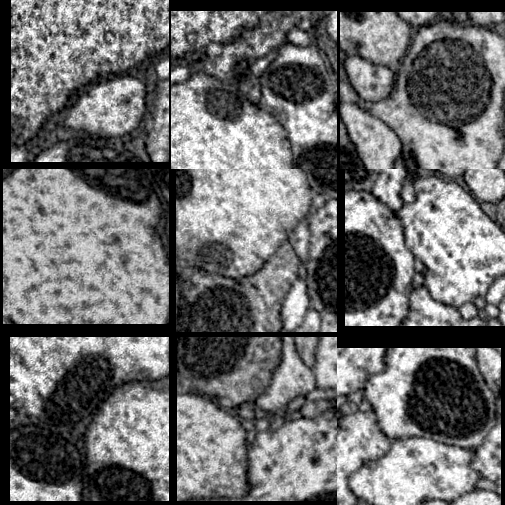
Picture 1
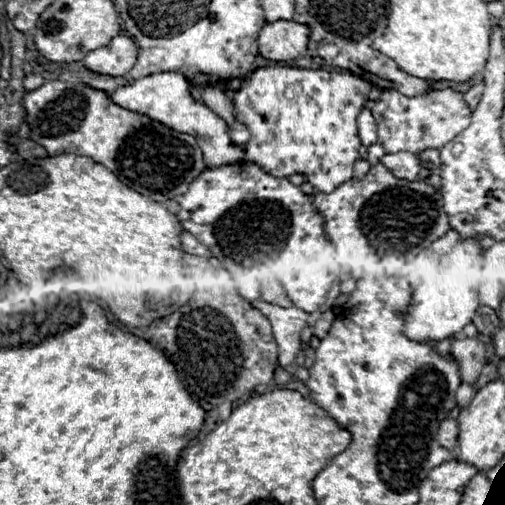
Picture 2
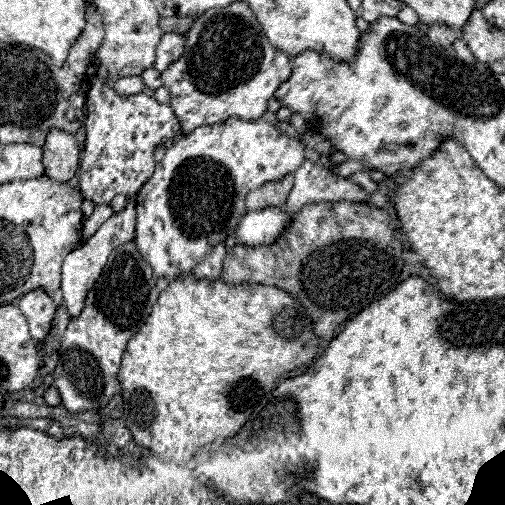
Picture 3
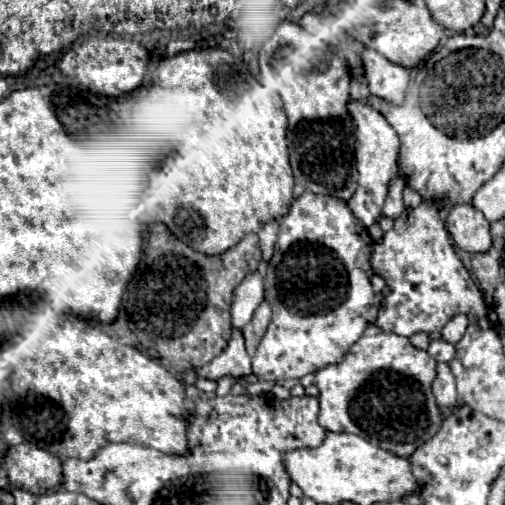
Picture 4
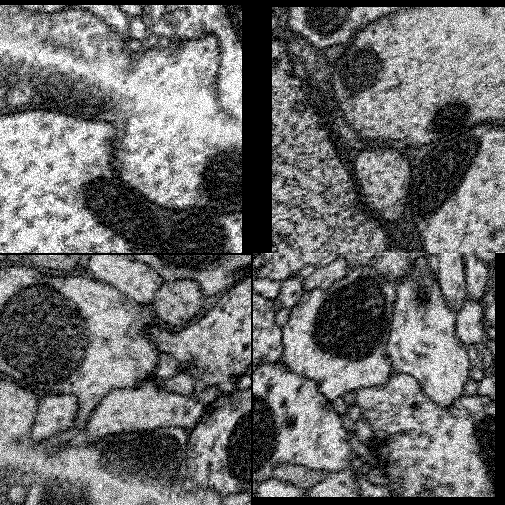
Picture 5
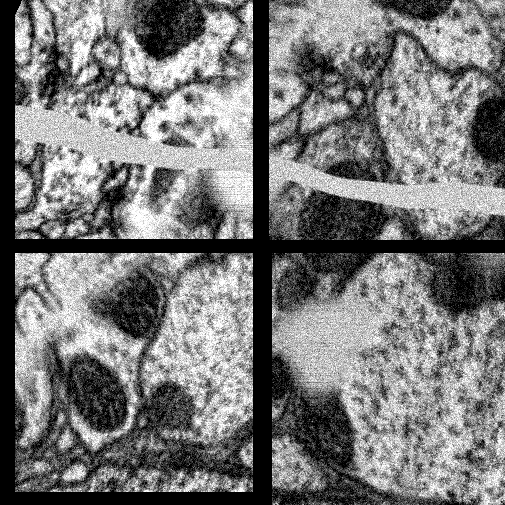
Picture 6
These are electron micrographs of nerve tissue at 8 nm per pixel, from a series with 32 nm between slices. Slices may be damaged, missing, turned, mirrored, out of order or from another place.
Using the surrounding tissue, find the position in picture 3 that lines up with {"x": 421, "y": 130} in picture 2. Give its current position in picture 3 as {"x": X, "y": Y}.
{"x": 136, "y": 31}

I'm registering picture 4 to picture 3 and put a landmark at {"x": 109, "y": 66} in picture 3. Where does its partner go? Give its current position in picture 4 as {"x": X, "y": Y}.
{"x": 482, "y": 332}

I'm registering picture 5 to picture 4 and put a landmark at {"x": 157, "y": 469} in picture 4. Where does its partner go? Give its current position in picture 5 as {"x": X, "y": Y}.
{"x": 236, "y": 63}

